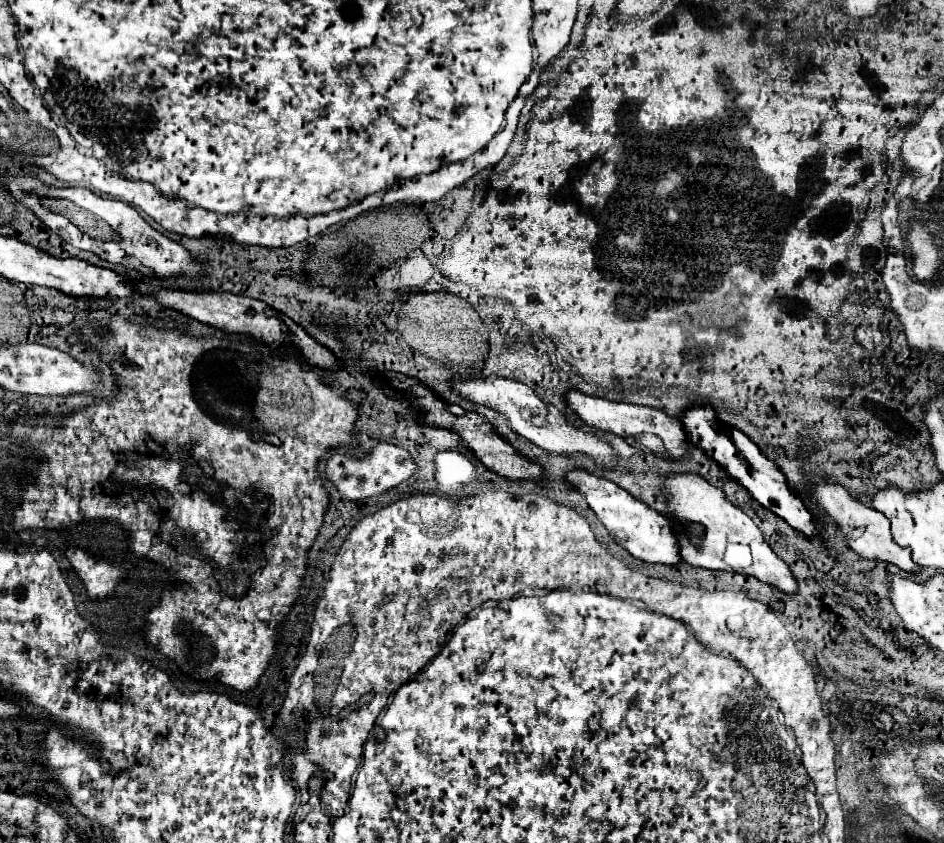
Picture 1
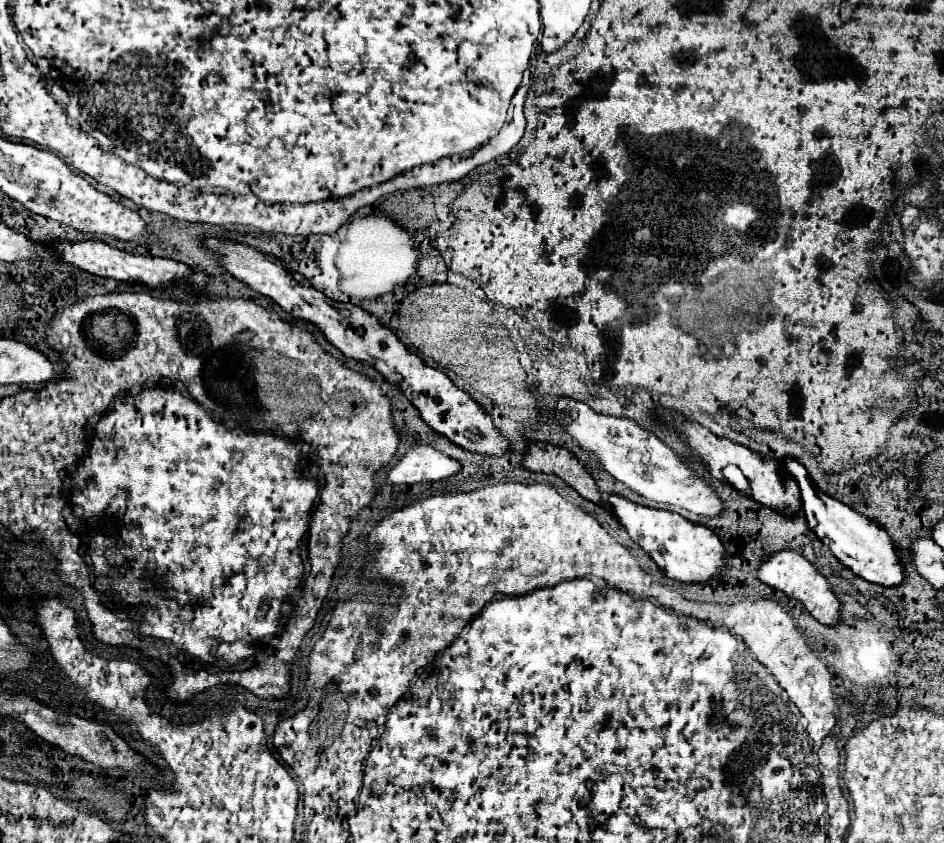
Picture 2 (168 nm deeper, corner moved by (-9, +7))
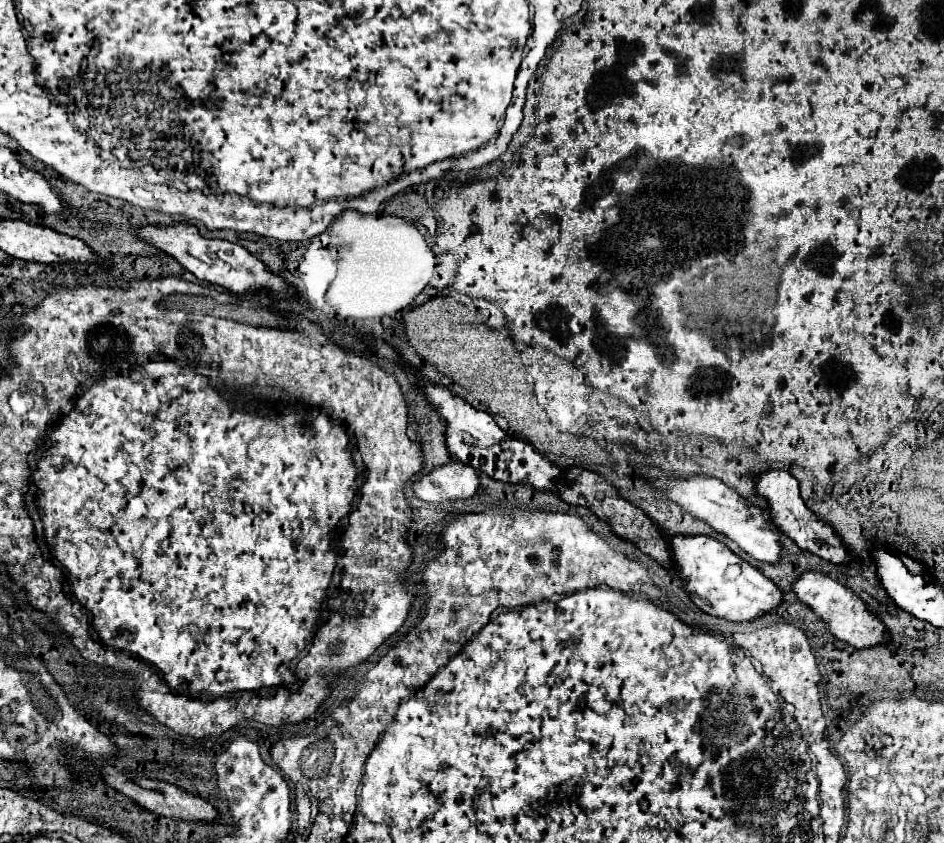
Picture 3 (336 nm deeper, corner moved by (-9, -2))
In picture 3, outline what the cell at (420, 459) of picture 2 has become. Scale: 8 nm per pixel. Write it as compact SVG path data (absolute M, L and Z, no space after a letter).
M455 461L451 465L435 469L433 473L421 475L421 479L411 483L411 487L415 489L417 497L429 503L471 499L477 495L479 475L473 467Z

